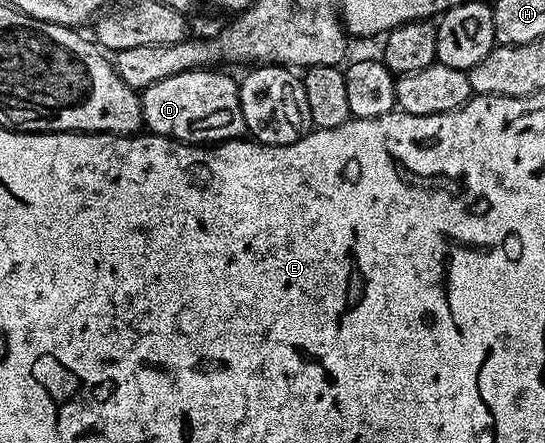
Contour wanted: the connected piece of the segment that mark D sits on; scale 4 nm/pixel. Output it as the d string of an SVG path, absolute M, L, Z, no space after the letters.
M225 70L184 72L147 86L140 93L144 127L154 136L169 136L182 144L198 146L242 139L247 129L239 106L239 84L221 71Z

